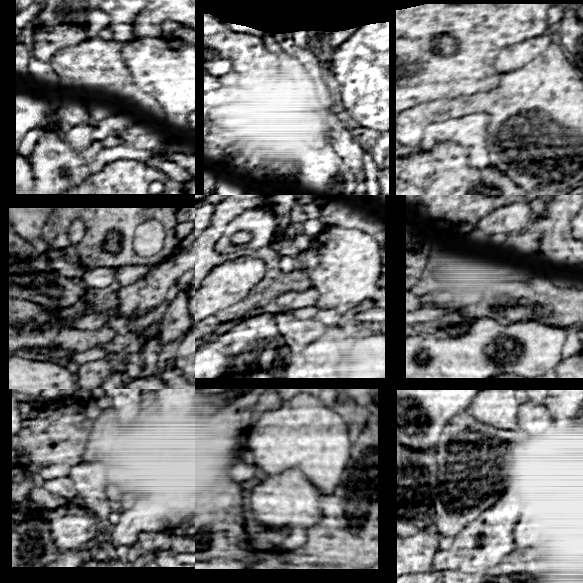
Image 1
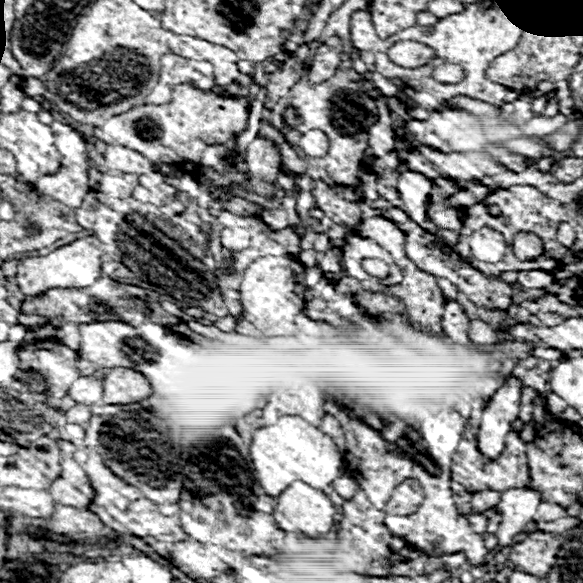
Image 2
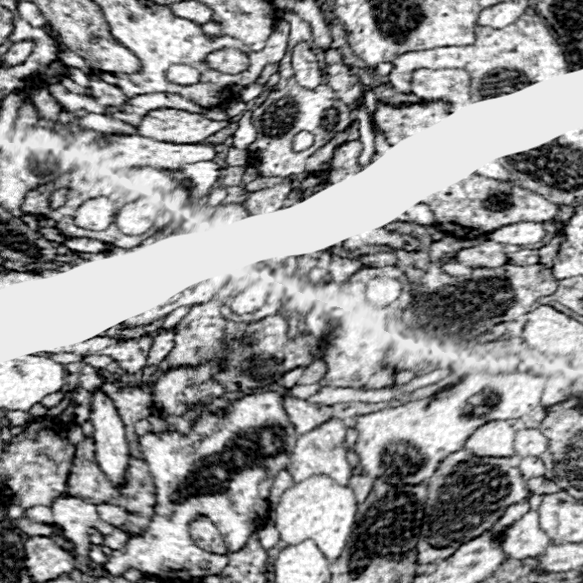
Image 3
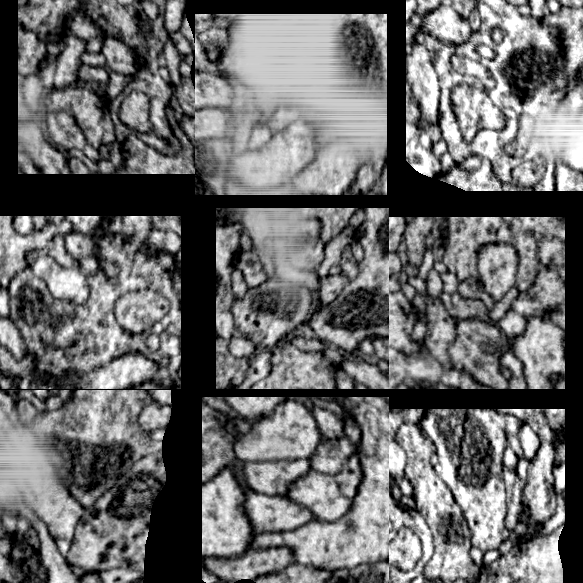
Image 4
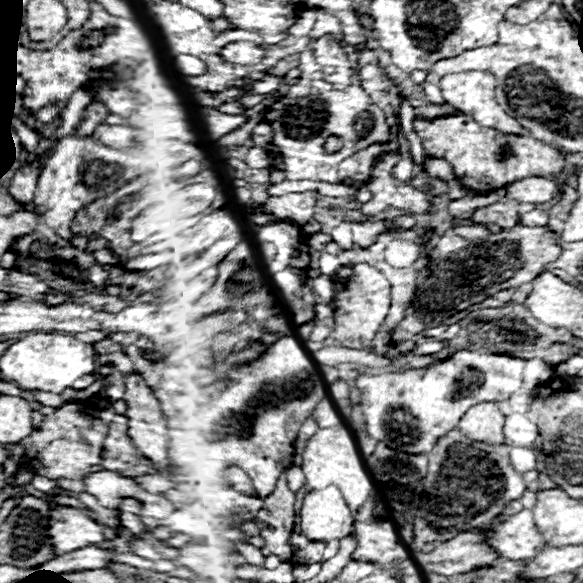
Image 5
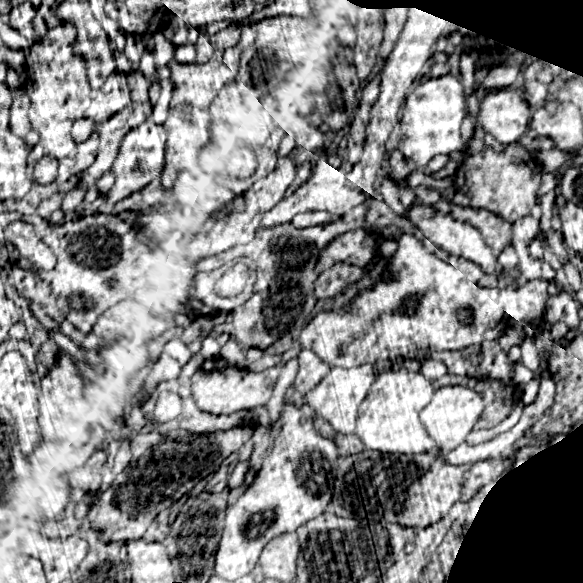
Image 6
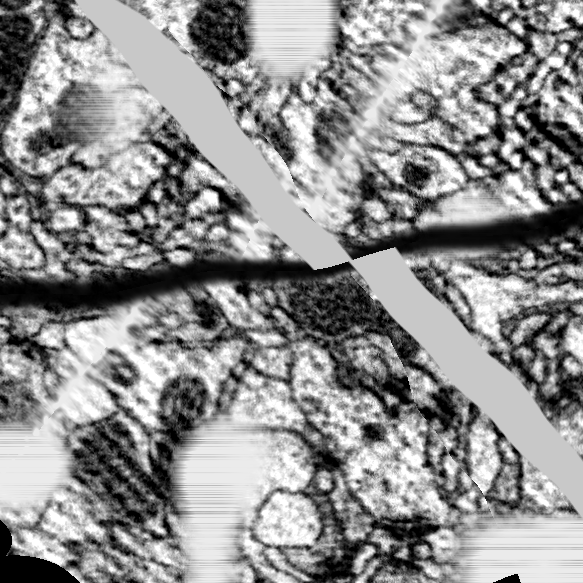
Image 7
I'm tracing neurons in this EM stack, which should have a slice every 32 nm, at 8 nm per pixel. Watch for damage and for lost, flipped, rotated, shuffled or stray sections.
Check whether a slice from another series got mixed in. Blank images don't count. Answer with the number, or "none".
4

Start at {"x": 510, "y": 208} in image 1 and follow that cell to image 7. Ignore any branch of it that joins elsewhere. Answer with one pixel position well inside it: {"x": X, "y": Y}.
{"x": 70, "y": 219}

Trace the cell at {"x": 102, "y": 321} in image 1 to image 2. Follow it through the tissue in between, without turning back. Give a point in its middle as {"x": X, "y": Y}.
{"x": 544, "y": 321}

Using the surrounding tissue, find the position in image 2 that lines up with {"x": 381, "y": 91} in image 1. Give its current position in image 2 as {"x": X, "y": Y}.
{"x": 257, "y": 23}

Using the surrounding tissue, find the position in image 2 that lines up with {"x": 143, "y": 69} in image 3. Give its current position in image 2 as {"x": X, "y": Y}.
{"x": 487, "y": 73}

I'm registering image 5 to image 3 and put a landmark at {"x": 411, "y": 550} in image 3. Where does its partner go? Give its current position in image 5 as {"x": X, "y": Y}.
{"x": 410, "y": 523}

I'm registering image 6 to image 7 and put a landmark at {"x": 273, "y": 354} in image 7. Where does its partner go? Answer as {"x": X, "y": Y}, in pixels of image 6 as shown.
{"x": 304, "y": 370}

